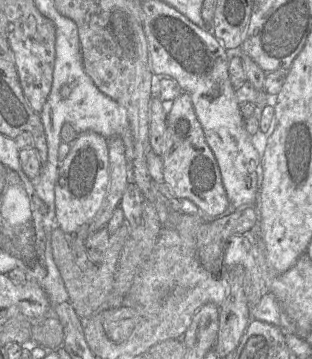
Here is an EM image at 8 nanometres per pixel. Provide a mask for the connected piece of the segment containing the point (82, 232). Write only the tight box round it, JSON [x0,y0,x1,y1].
[71,137,131,239]

